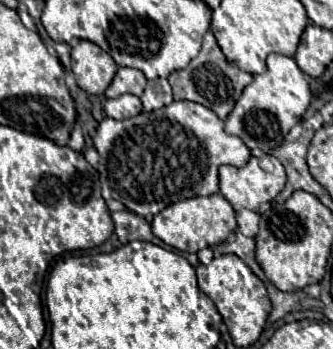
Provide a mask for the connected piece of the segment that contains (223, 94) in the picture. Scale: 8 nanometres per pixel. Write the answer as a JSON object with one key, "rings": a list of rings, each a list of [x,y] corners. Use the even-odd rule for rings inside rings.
{"rings":[[[208,30],[204,34],[204,42],[202,42],[202,50],[200,54],[182,70],[176,70],[168,76],[172,90],[174,90],[174,100],[192,100],[198,102],[210,110],[216,112],[216,116],[220,120],[224,120],[228,116],[228,112],[234,108],[236,100],[240,98],[242,90],[252,82],[252,74],[240,70],[236,64],[228,62],[220,50],[220,46],[216,44],[212,32]]]}

